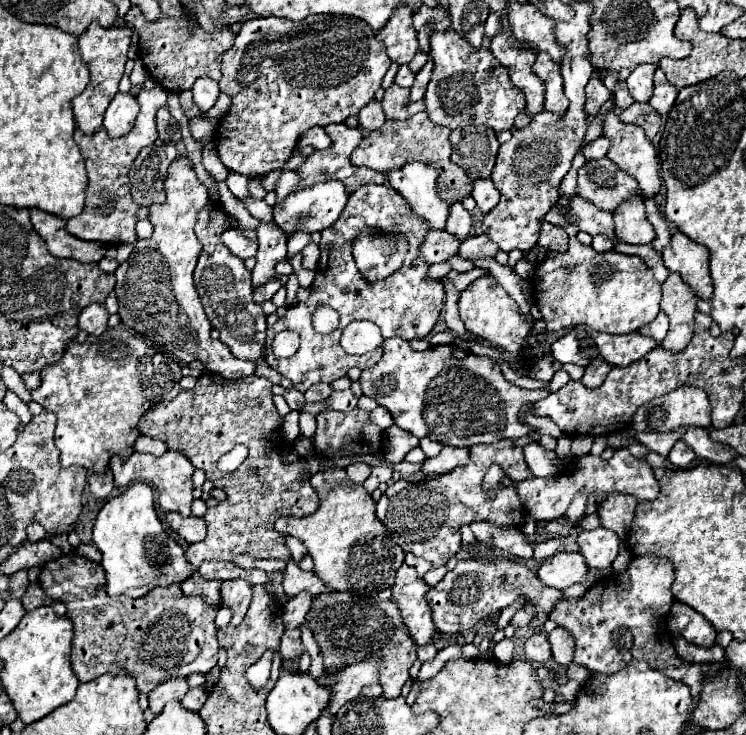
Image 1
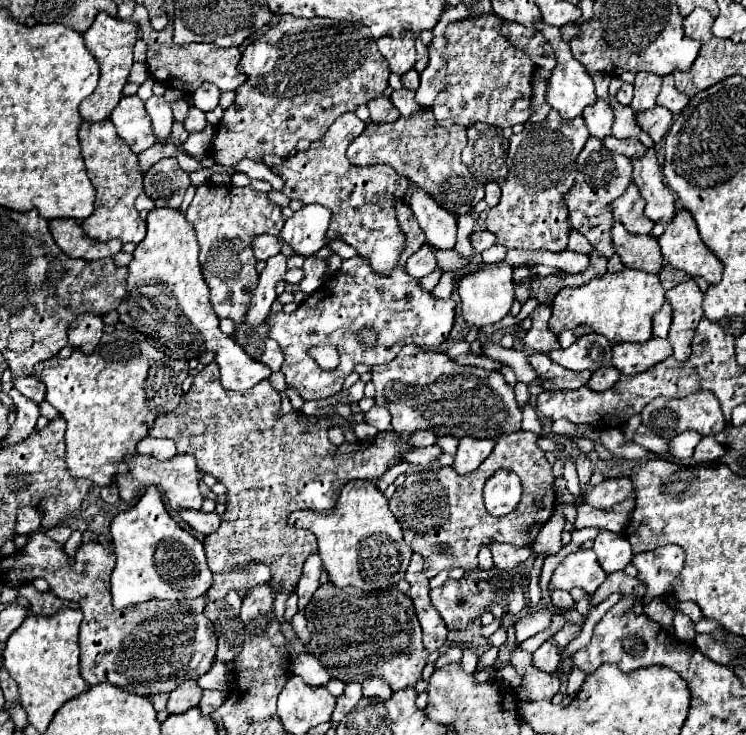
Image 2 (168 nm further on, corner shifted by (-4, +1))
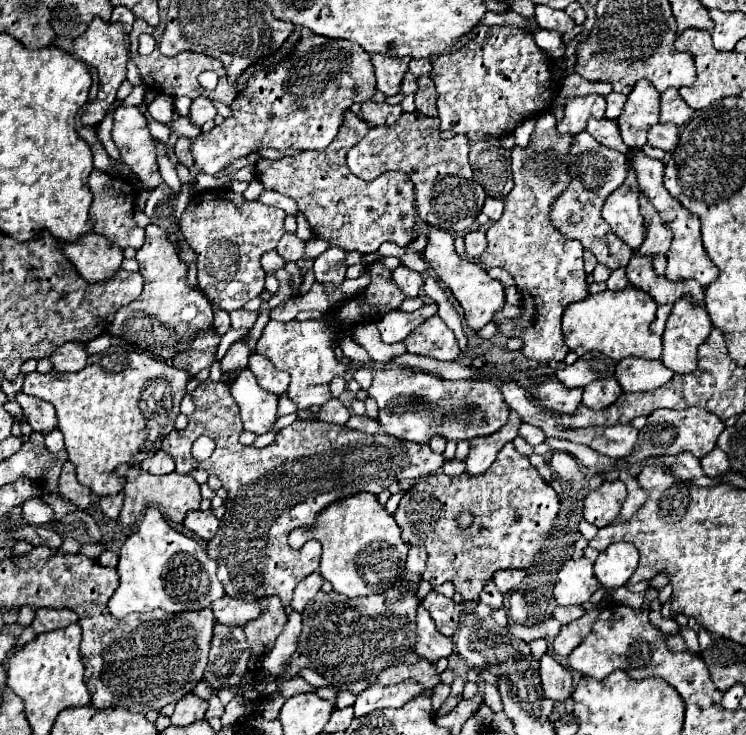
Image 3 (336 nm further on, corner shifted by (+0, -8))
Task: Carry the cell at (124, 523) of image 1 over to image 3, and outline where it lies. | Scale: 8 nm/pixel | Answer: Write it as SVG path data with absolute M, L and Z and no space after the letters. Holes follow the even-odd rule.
M148 508L140 528L124 542L118 574L120 588L108 602L114 618L124 618L132 612L150 612L156 608L172 614L202 610L224 596L224 588L216 578L216 562L208 556L204 542L170 528L158 508Z

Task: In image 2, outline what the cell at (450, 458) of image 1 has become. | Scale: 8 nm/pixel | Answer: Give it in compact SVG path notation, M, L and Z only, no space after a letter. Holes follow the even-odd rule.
M460 439L452 469L458 475L468 475L476 471L476 467L490 455L492 447L494 447L494 441L490 439Z

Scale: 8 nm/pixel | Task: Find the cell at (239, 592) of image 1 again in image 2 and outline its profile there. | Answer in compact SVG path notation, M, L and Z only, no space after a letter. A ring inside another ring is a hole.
M258 585L258 587L252 587L244 601L242 601L242 609L240 609L240 619L244 623L252 623L258 615L264 617L266 613L270 615L272 613L272 589L268 585Z

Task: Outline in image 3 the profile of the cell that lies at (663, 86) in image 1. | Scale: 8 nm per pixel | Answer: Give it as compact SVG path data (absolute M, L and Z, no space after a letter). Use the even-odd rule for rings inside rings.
M668 88L662 94L662 110L660 110L660 122L668 124L686 124L692 118L694 110L682 100L682 96L678 94L678 88Z

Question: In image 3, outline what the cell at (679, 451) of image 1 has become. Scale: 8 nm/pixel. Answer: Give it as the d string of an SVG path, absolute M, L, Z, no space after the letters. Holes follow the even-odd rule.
M714 448L708 456L704 456L704 460L700 460L702 470L710 476L710 478L720 478L724 474L728 474L730 464L728 464L728 456L724 450Z

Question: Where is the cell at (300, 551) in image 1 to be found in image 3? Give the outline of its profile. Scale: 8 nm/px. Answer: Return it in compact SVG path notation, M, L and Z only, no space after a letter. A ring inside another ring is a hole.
M314 572L314 574L306 576L306 578L296 586L296 590L294 590L292 608L294 608L296 612L302 612L302 610L304 610L304 606L308 604L308 600L310 600L318 590L320 590L322 582L324 582L324 578L322 578L318 572Z

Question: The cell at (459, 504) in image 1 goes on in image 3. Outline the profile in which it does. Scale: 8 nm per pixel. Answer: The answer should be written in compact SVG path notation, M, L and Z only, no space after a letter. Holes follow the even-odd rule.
M506 444L500 450L496 462L484 474L478 476L436 474L416 482L404 494L394 518L402 530L402 538L408 544L418 544L428 550L428 562L426 570L422 572L422 578L428 580L432 586L452 582L462 600L468 602L468 600L478 600L482 588L488 584L488 580L492 580L496 570L530 568L536 552L542 548L554 526L558 510L560 510L560 500L556 490L540 478L538 470L528 462L526 456L516 452L514 444ZM464 510L472 512L476 518L476 522L468 530L460 530L456 524L458 514Z

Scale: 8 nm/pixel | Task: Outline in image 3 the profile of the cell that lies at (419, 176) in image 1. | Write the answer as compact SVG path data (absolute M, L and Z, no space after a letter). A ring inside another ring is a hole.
M430 228L424 258L434 268L438 278L450 288L450 292L460 302L460 306L464 310L464 316L466 316L466 324L472 330L480 330L482 326L492 322L494 314L504 306L504 286L498 280L490 278L482 266L476 266L474 262L468 262L468 260L460 258L454 250L454 240L448 232L444 232L440 228Z

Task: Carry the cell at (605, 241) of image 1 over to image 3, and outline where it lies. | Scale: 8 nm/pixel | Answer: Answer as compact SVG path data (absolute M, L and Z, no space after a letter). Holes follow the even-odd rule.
M614 270L608 278L608 290L624 290L630 286L628 278L626 278L626 270Z

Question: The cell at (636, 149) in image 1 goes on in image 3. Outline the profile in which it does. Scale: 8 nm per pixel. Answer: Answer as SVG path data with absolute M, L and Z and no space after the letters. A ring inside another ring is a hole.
M640 196L640 210L644 216L646 238L644 238L642 246L638 248L638 252L642 256L652 256L652 258L658 254L666 256L666 252L670 250L672 232L668 232L668 228L664 228L664 224L660 224L660 216L646 196Z

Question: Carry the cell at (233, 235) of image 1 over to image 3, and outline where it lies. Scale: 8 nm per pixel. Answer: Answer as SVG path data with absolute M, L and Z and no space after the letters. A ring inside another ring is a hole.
M272 250L272 252L266 252L264 256L262 256L262 268L264 268L264 272L276 272L276 270L280 270L280 268L284 268L284 260Z

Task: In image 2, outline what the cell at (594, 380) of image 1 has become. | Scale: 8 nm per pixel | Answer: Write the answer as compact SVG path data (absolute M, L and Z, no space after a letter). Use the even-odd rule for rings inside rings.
M600 367L592 373L590 381L588 381L588 387L592 391L606 391L610 389L616 381L620 379L620 371L616 371L616 367Z

